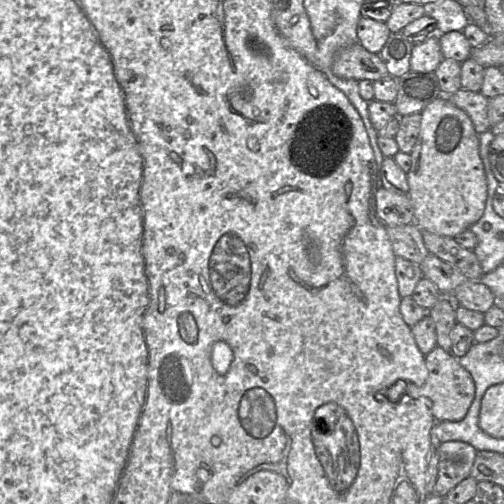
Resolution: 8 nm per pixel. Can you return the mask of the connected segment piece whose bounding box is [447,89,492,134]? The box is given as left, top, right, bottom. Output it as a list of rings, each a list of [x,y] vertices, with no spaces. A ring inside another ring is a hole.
[[[460,89],[447,97],[469,116],[478,134],[491,130],[492,125],[488,118],[487,109],[488,98],[480,92]]]

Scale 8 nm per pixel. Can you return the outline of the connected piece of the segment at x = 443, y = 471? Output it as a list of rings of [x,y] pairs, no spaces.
[[[447,441],[439,445],[438,476],[435,494],[445,497],[461,481],[470,476],[477,450],[463,441]]]

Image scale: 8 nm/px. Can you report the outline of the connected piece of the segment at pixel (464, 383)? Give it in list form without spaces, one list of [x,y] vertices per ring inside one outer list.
[[[436,346],[425,356],[428,377],[422,386],[422,395],[430,400],[430,409],[436,423],[442,421],[462,420],[471,406],[475,397],[475,384],[471,374],[452,355]]]

